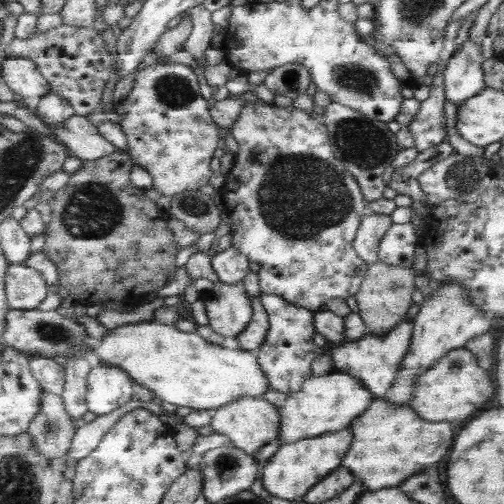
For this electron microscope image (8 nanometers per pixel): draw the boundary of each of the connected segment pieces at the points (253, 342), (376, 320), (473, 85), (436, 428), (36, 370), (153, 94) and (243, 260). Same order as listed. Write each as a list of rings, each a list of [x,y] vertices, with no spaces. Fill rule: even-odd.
[[[260,295],[252,298],[252,307],[254,308],[254,317],[247,328],[235,338],[239,348],[256,352],[267,338],[270,329],[270,318],[263,304],[261,304]]]
[[[377,261],[370,265],[362,288],[354,296],[358,303],[358,314],[363,317],[368,332],[383,335],[393,330],[400,322],[407,319],[413,303],[417,277],[411,270],[401,266],[391,266]]]
[[[473,40],[464,42],[458,53],[449,56],[444,70],[446,98],[457,108],[486,87],[483,61],[483,50]]]
[[[381,398],[371,403],[371,406],[363,414],[351,423],[354,439],[351,448],[346,452],[342,466],[348,468],[356,478],[363,478],[364,485],[369,490],[379,490],[389,487],[398,487],[409,476],[413,476],[419,470],[429,472],[433,464],[439,464],[455,442],[455,430],[449,421],[429,422],[422,415],[417,414],[409,405],[394,405],[387,399]]]
[[[31,355],[30,367],[44,391],[63,396],[66,376],[62,365],[57,364],[53,358]]]
[[[155,63],[141,69],[134,78],[129,95],[116,104],[113,110],[121,117],[118,122],[127,138],[128,153],[135,165],[142,166],[151,174],[154,190],[172,197],[186,190],[199,190],[209,184],[213,174],[211,160],[219,148],[221,127],[217,126],[212,117],[207,95],[199,91],[199,80],[193,67],[177,63]]]
[[[231,246],[223,252],[213,253],[212,266],[223,283],[234,285],[242,283],[243,278],[250,272],[249,261],[247,256]]]

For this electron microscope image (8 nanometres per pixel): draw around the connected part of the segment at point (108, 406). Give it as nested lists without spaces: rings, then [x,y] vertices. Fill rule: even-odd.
[[[99,363],[91,369],[87,406],[95,415],[106,415],[135,398],[136,383],[124,368]]]

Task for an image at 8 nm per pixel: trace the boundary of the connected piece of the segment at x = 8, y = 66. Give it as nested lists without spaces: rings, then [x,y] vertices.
[[[10,56],[3,63],[2,78],[15,95],[32,102],[52,92],[49,80],[31,59]]]

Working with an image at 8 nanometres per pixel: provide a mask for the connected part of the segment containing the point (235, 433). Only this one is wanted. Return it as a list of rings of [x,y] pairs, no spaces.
[[[245,397],[215,409],[212,430],[225,434],[233,446],[241,448],[258,461],[269,461],[283,446],[280,442],[282,433],[282,415],[279,409],[263,397]]]

